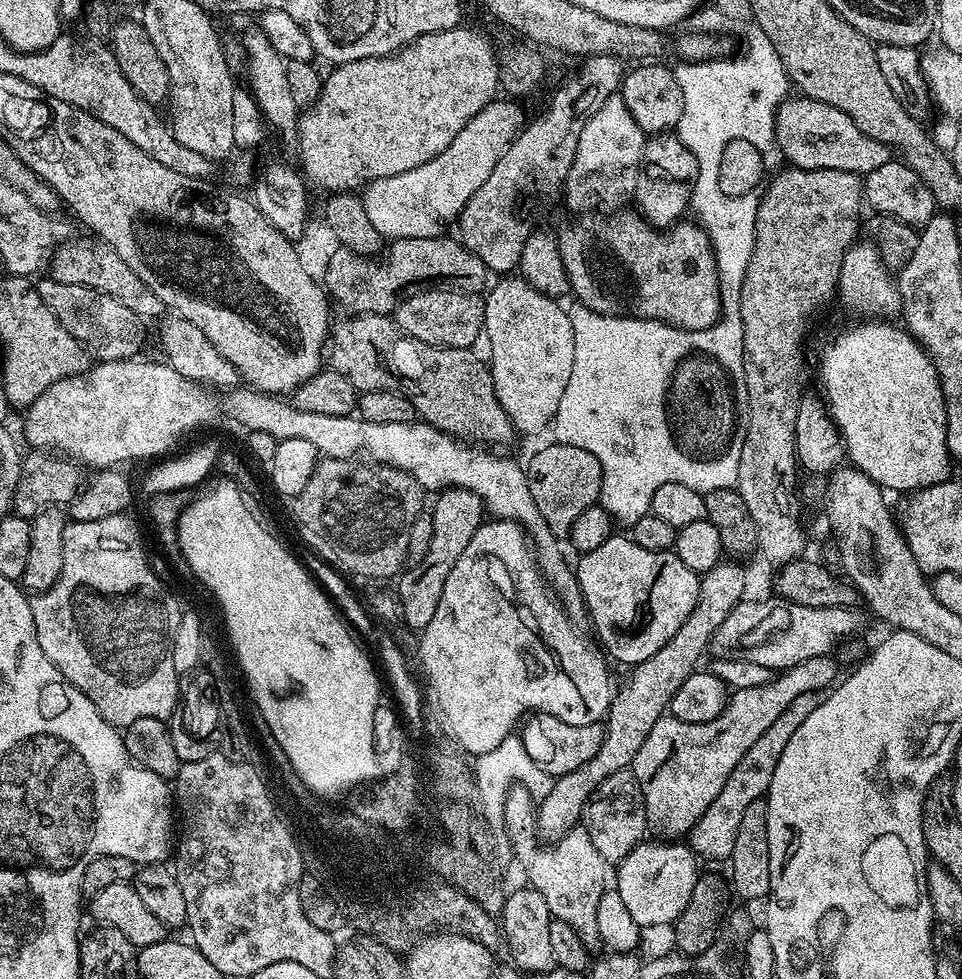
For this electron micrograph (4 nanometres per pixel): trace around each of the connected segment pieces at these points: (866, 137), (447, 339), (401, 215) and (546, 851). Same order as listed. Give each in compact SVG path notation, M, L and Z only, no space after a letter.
M803 94L795 98L789 98L781 104L776 112L776 143L775 147L780 148L782 155L788 159L787 163L793 168L802 170L846 170L852 172L858 177L867 176L870 170L878 170L878 166L886 166L886 162L893 159L894 153L887 144L878 142L870 138L870 134L862 134L858 126L842 110L834 106L826 106L826 102L811 100L809 96Z
M428 286L412 294L409 300L401 299L396 305L394 324L401 333L409 332L407 335L411 339L432 344L435 348L472 348L475 340L481 339L484 300L477 293L453 290L447 286Z
M508 98L493 100L478 110L478 114L474 114L474 118L470 118L462 130L458 130L454 142L450 142L445 152L414 170L378 178L367 185L363 189L362 199L374 230L378 230L381 237L392 240L441 235L447 229L444 227L459 217L474 190L478 190L478 186L490 178L490 170L494 170L500 155L520 131L520 112L511 103L515 104Z
M584 826L572 828L559 840L544 847L548 848L536 848L524 856L524 864L528 867L527 883L536 888L542 898L546 898L546 906L550 906L554 920L567 922L590 950L599 949L598 898L606 890L604 879L607 876L609 879L610 865L602 858L602 854L598 854Z

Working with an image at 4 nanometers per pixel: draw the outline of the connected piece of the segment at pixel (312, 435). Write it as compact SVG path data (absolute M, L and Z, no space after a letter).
M237 386L227 393L228 412L244 427L248 432L261 432L270 434L277 441L286 438L302 438L306 442L314 442L317 453L321 457L334 460L350 460L359 457L367 458L369 461L378 464L389 464L392 468L397 468L403 472L409 472L413 478L420 483L421 488L429 493L436 494L445 488L465 488L482 501L485 509L493 517L502 520L513 520L524 529L530 537L531 547L538 557L540 565L540 575L544 577L549 589L558 597L563 609L569 617L583 617L586 609L582 590L576 581L576 573L573 565L568 565L568 560L564 557L564 552L560 549L561 541L546 526L546 518L538 514L538 506L534 506L534 498L530 498L530 486L528 485L528 474L523 467L520 468L508 456L495 456L495 451L484 446L473 446L463 440L457 440L455 436L447 436L446 433L438 431L433 424L423 422L366 422L361 420L359 415L349 414L346 416L335 416L334 414L314 414L306 410L298 410L287 399L276 394L257 392L248 386Z

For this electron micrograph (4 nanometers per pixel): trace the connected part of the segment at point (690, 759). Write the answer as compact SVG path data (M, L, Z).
M831 655L810 658L793 668L783 669L779 674L773 675L771 680L766 681L762 686L750 686L749 688L737 688L729 695L728 704L722 710L714 722L702 722L701 724L691 724L682 722L670 714L660 717L658 722L654 722L654 730L646 734L646 742L642 742L642 747L638 754L634 754L632 759L632 773L636 779L636 785L642 790L644 795L644 805L649 821L653 825L664 824L663 835L668 838L684 838L691 833L692 827L706 814L710 802L718 798L722 786L726 786L726 778L742 762L746 750L762 738L762 734L778 719L778 714L798 698L798 694L807 692L823 693L831 689L837 683L836 664L832 661Z

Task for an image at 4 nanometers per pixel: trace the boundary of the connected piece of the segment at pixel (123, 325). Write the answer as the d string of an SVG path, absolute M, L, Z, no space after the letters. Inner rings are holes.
M51 278L39 281L36 289L42 302L50 308L50 314L54 314L54 318L58 318L65 330L97 361L130 360L139 353L136 351L144 340L144 328L140 325L143 324L142 317L122 306L118 298L87 288L84 284L59 284Z

